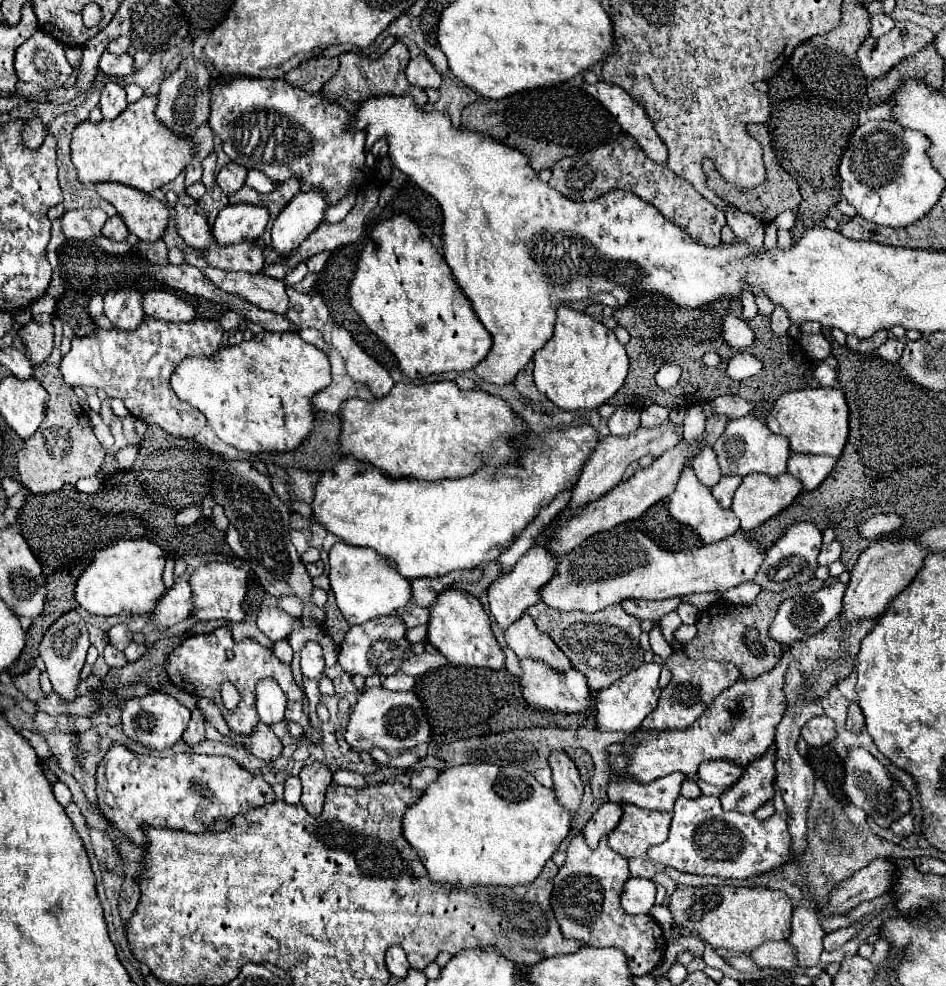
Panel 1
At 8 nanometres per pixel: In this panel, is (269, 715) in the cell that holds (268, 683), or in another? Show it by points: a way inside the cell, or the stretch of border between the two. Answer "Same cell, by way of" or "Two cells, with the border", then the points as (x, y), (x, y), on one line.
Same cell, by way of (267, 714)

